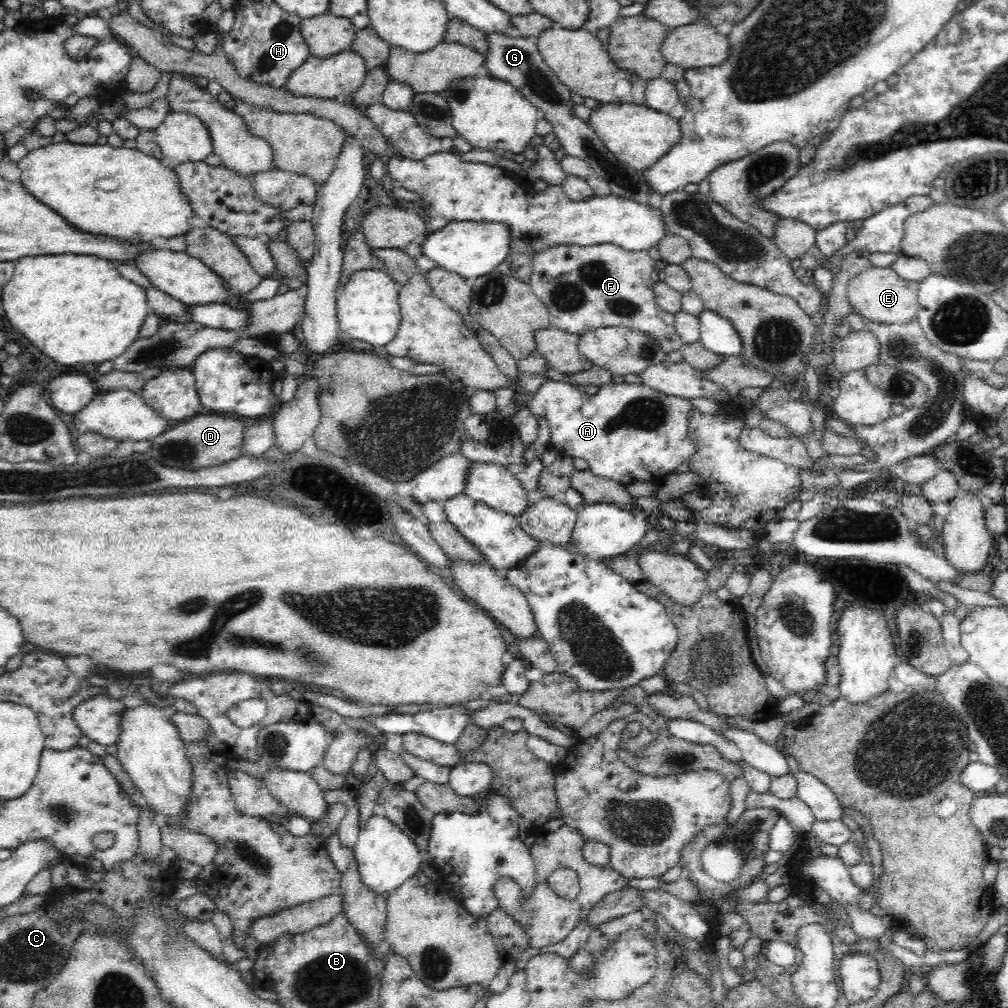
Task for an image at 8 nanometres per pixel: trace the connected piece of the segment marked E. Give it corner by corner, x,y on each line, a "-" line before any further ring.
872,267
854,275
847,288
847,300
856,314
874,322
903,325
915,318
918,308
919,283
900,278
892,268

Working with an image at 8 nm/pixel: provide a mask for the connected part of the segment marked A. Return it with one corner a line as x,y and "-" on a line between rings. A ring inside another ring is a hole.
546,380
541,385
540,388
534,393
534,398
529,402
526,407
532,411
539,418
545,418
548,422
550,428
550,447
554,448
558,452
563,452
563,454
568,454
568,456
576,456
576,458
584,458
588,462
588,469
594,476
599,476
602,478
607,478
608,480
619,482
623,485
634,484
634,482
655,482
660,480
665,475
670,472
677,471
680,464
686,465
687,461
690,460
695,454
694,436
690,434
690,403
688,399
678,398
673,396
668,396
667,394
662,394
642,383
640,384
628,384
619,383
603,384
597,390
594,395
584,394
583,388
576,388
564,381
550,381

